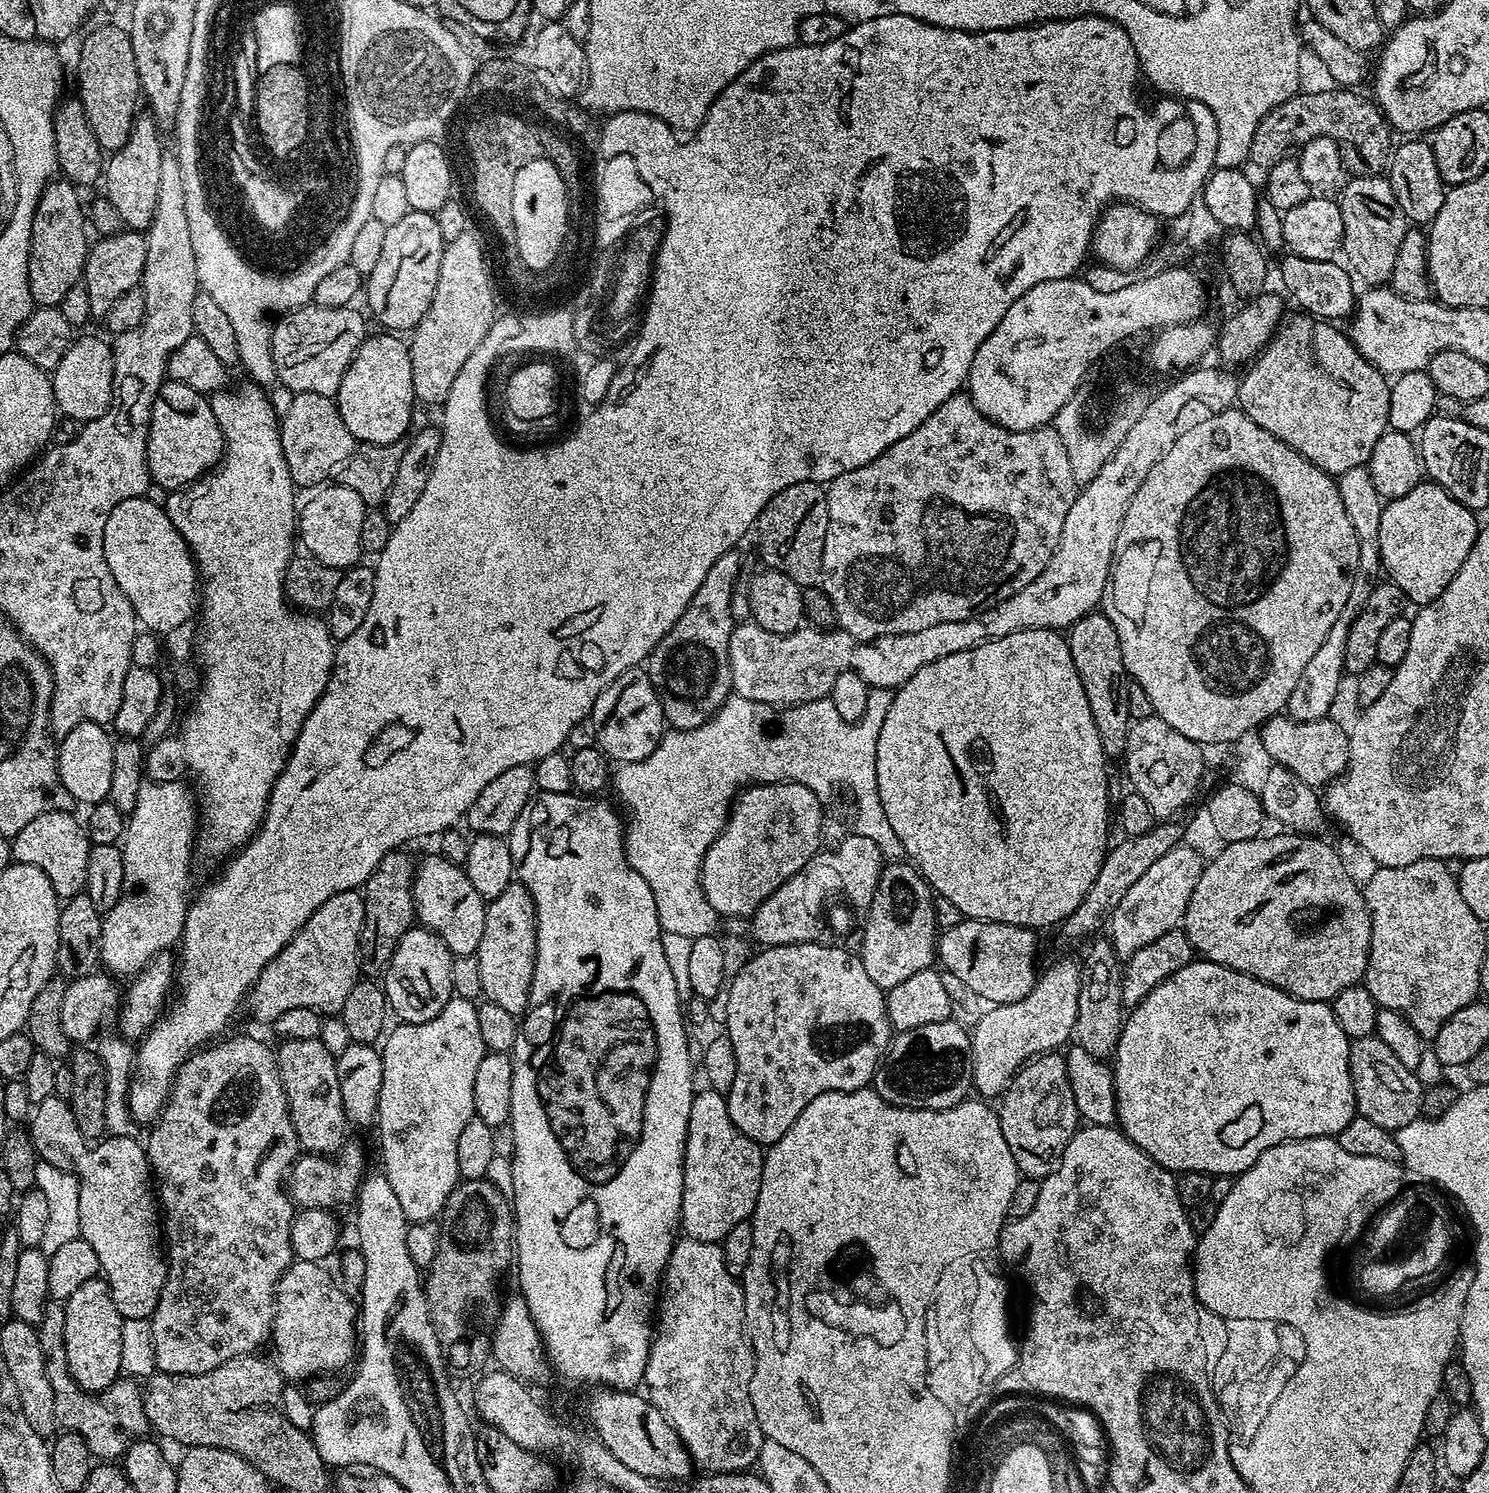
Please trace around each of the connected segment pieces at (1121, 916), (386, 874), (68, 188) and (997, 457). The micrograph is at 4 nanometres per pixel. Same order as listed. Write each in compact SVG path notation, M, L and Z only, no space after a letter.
M1179 844L1158 858L1146 873L1126 890L1125 897L1115 907L1112 919L1108 922L1110 939L1117 956L1124 960L1128 959L1135 951L1154 942L1155 938L1160 938L1168 930L1179 927L1190 894L1201 877L1204 865L1203 856L1189 846Z
M397 850L382 857L374 874L370 874L362 889L364 925L360 931L360 970L368 978L379 977L388 967L402 934L406 934L416 920L416 907L412 897L414 860L406 853L407 851Z
M53 178L45 186L36 207L28 251L28 281L33 305L55 308L70 291L70 286L81 283L90 247L90 232L86 227L85 205L80 205L80 196L76 192L79 192L77 185L69 180Z
M957 394L946 398L922 426L910 430L906 438L898 438L894 446L890 446L874 462L866 462L866 466L858 466L858 470L846 470L846 474L838 474L826 488L828 494L828 525L826 526L826 546L822 550L822 574L820 584L833 603L836 615L835 623L856 640L878 642L884 636L901 636L914 630L927 630L929 626L938 626L938 622L958 622L992 608L998 602L1018 594L1050 562L1058 542L1062 538L1062 526L1066 526L1066 514L1070 506L1074 506L1074 498L1078 485L1074 478L1074 470L1070 470L1070 458L1066 455L1066 446L1062 446L1062 438L1058 438L1055 427L1045 426L1015 432L1006 430L986 418L974 406L972 397Z

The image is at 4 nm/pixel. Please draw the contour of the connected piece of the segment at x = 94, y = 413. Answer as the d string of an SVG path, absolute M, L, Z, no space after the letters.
M96 336L73 339L66 354L62 354L62 362L58 362L50 375L56 407L67 419L77 422L97 420L112 405L114 358L111 343Z

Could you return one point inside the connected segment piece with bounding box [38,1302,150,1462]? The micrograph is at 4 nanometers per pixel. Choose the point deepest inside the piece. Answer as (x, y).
(108, 1421)

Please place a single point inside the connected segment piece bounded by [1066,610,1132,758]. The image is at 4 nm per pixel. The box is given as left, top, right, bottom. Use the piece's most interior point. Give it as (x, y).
(1093, 643)

